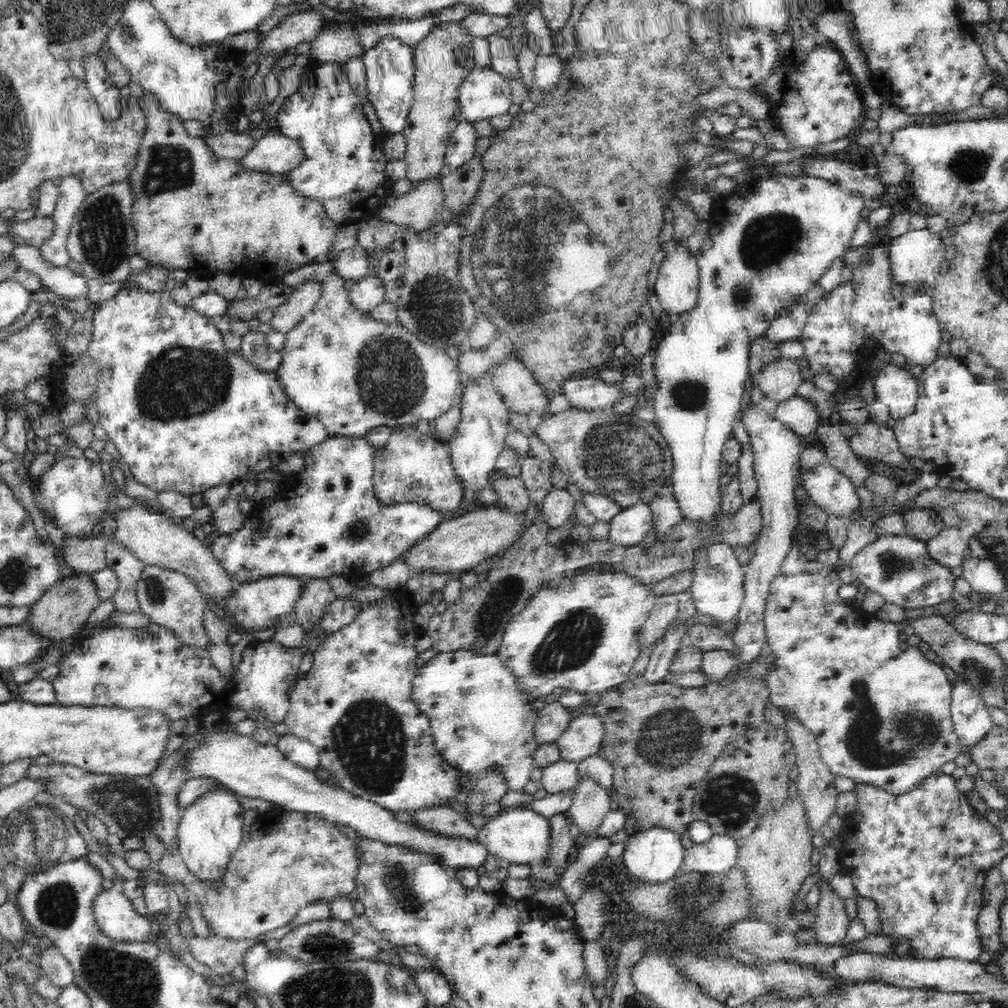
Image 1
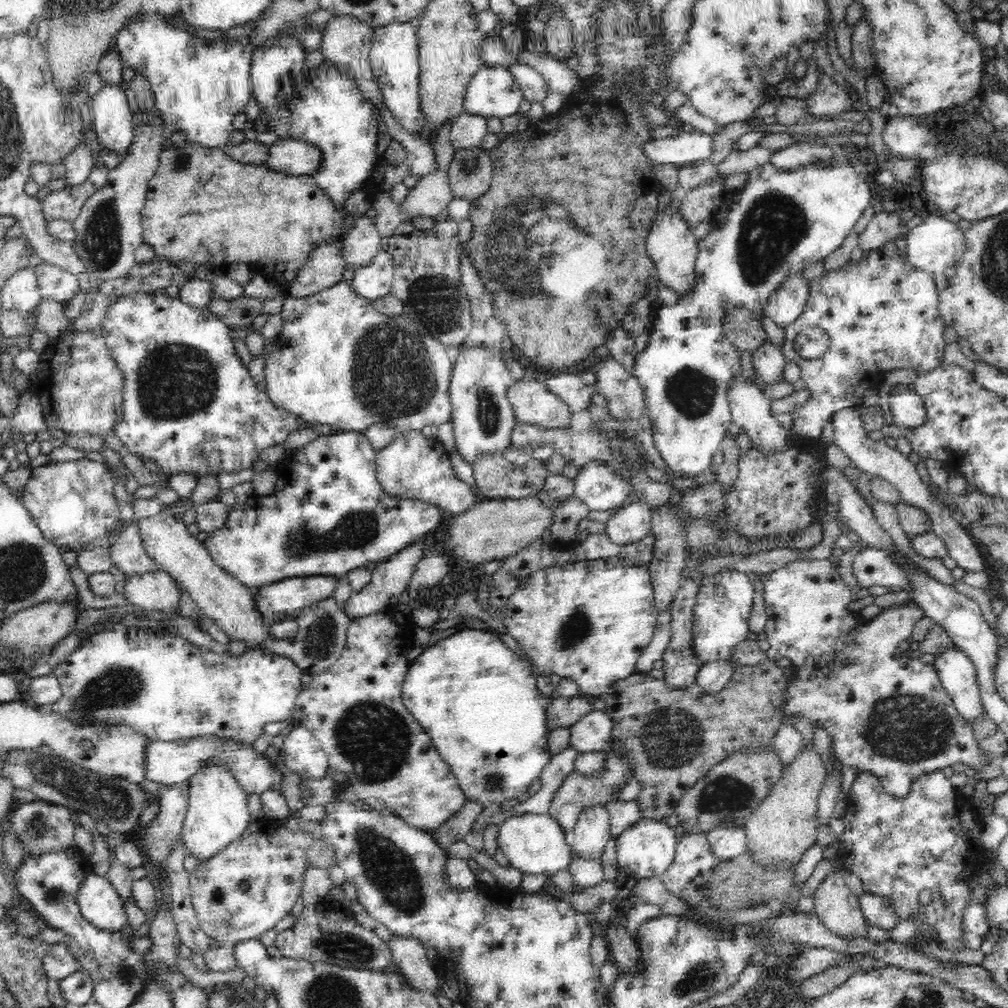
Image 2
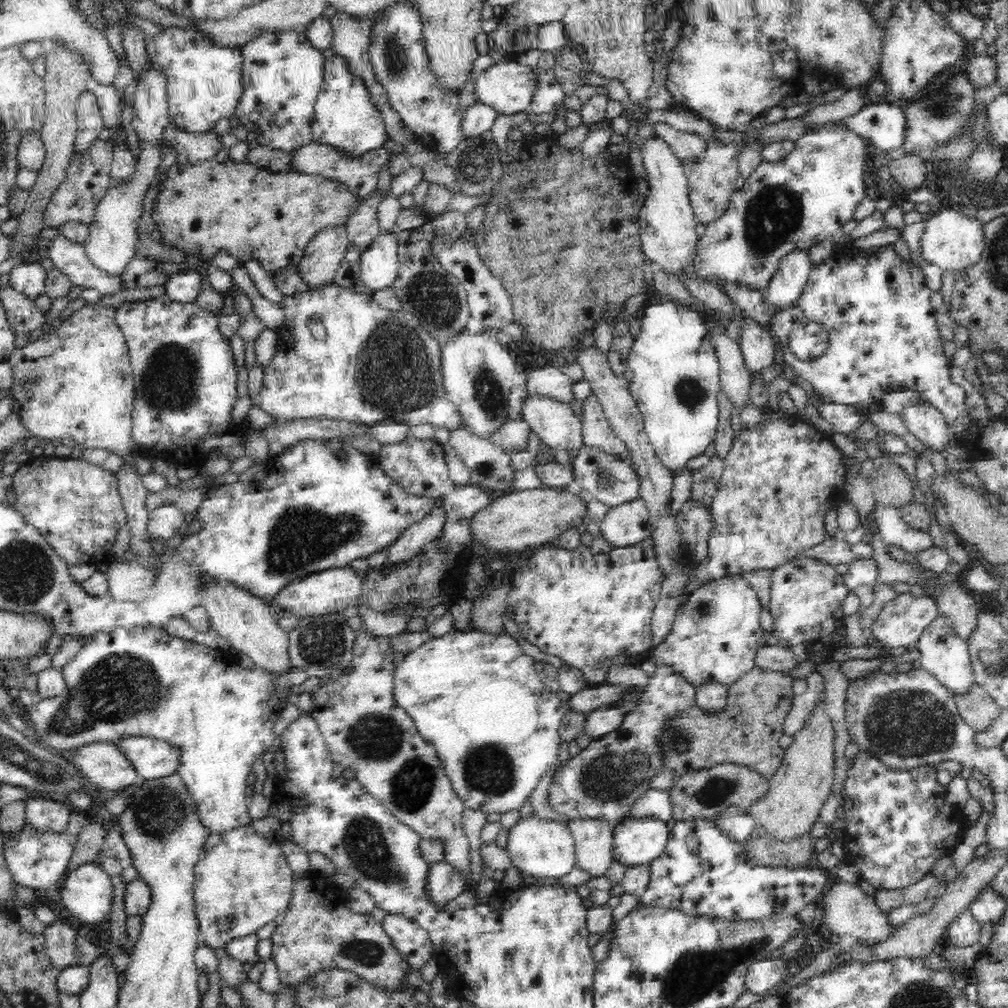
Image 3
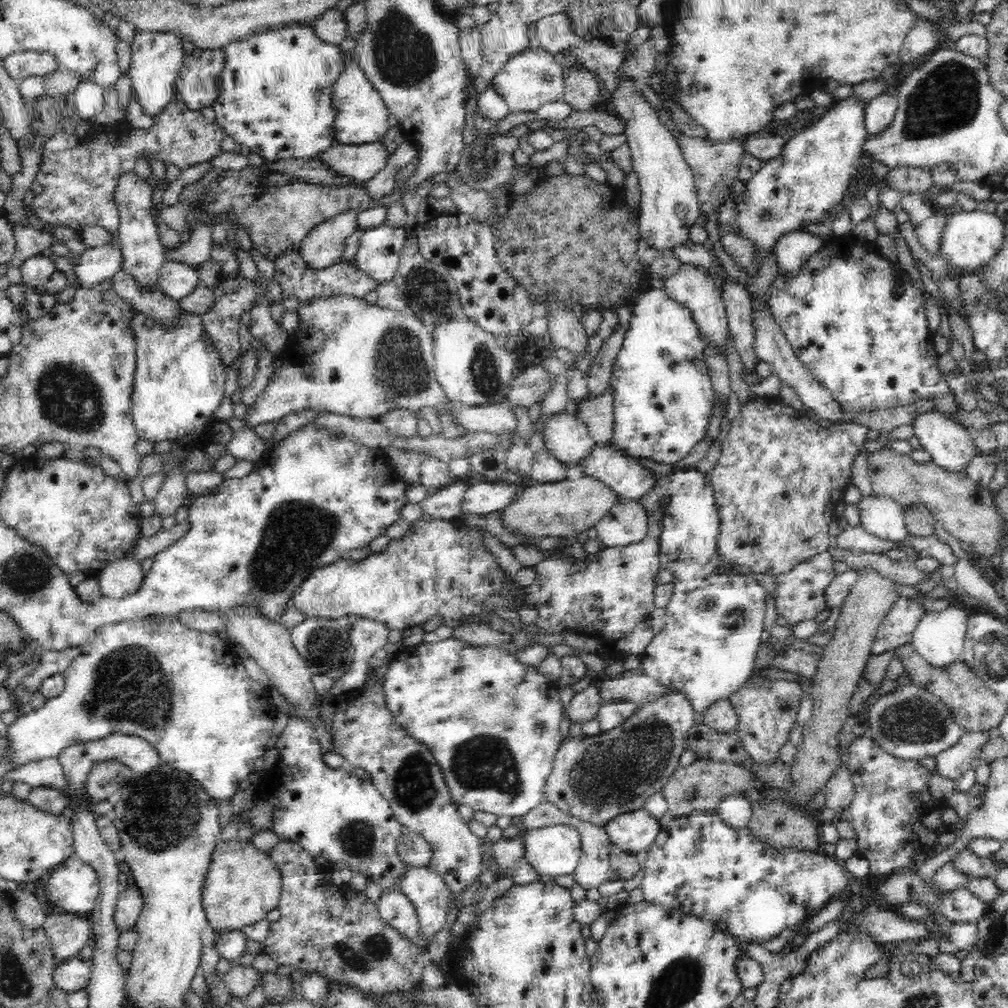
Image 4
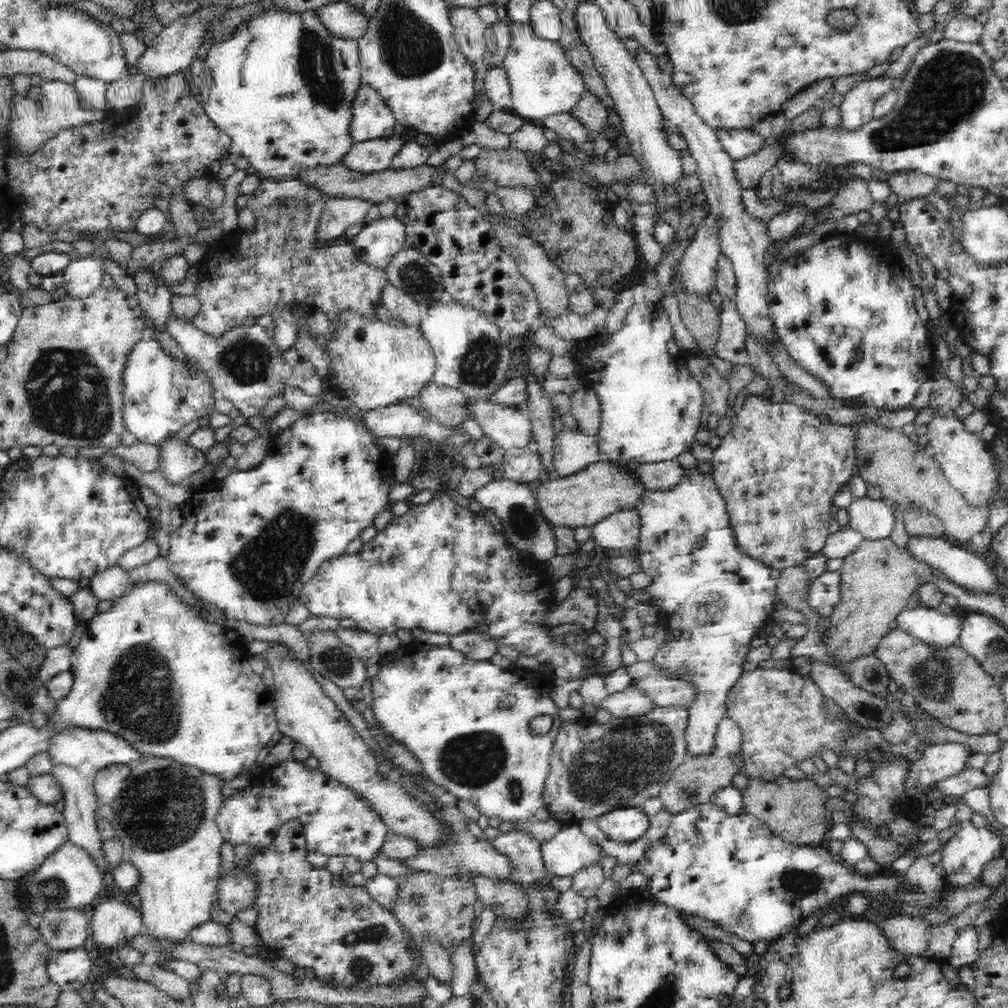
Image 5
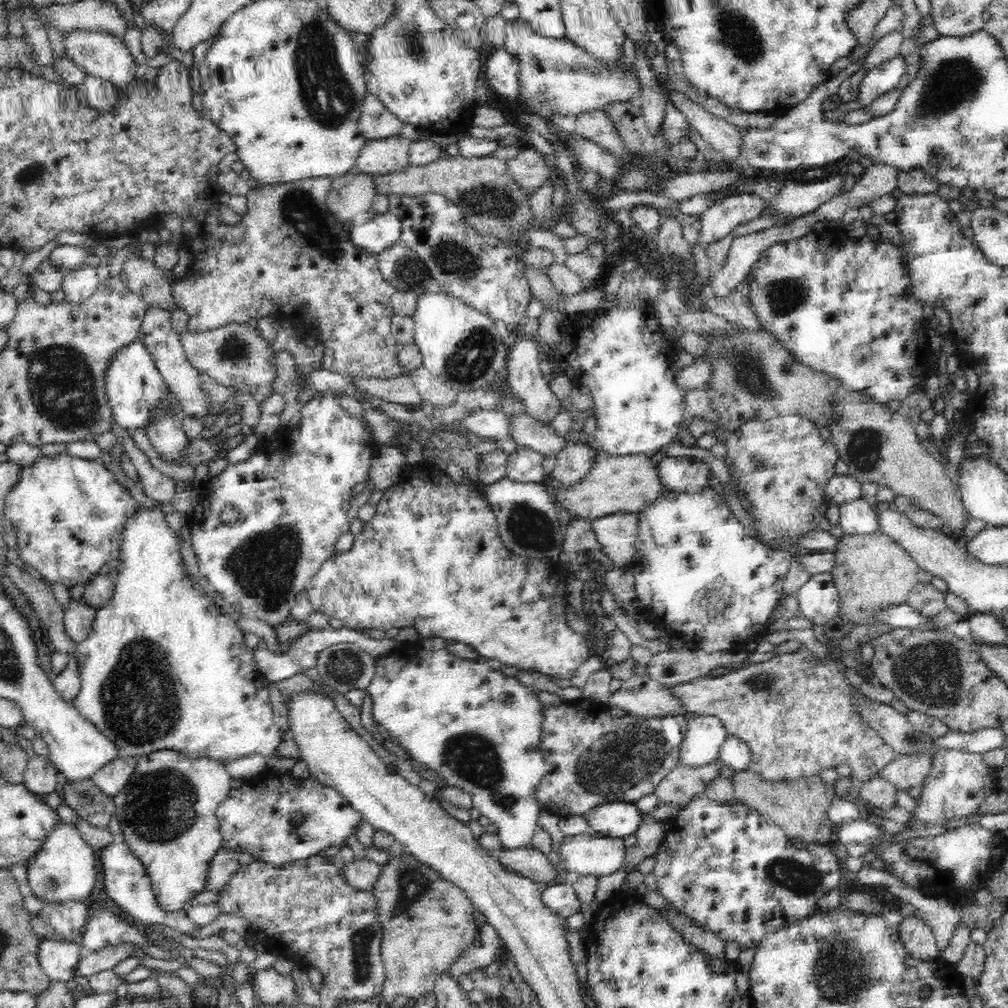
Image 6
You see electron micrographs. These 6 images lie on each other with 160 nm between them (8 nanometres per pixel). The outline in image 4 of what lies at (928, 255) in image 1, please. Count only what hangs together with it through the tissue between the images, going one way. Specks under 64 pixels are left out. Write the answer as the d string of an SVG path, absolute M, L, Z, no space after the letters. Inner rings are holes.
M982 210L962 211L947 218L944 232L942 232L942 244L938 254L951 264L957 266L960 274L974 272L984 266L997 252L1003 240L1005 221L996 213L986 213Z

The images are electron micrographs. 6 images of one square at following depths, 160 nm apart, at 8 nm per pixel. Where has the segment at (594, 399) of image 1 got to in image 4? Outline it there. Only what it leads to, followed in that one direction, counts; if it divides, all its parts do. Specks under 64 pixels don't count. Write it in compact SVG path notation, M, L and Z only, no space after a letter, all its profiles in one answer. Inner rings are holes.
M542 366L526 368L516 378L516 382L512 382L512 388L507 392L506 402L512 408L521 406L523 410L528 410L532 404L542 402L552 386L554 377Z

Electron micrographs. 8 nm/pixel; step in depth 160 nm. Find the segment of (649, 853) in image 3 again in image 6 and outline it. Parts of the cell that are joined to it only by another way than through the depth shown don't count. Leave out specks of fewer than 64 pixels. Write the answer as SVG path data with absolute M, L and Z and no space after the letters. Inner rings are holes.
M610 802L595 806L585 818L590 832L610 838L636 834L644 819L634 803Z

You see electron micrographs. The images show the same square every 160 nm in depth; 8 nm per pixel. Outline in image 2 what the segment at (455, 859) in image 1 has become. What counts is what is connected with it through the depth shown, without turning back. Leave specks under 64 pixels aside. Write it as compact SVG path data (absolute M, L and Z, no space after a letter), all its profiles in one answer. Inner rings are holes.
M197 735L196 738L184 738L174 742L152 741L147 749L147 779L159 783L161 787L189 781L198 773L209 768L209 763L216 761L218 767L232 774L234 781L241 786L245 794L262 795L268 788L280 788L280 772L270 766L266 756L254 752L251 743L224 735Z

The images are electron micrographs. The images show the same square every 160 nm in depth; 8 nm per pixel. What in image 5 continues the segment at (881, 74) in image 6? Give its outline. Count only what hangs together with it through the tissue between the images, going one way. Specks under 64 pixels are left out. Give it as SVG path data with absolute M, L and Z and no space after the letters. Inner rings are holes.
M882 75L870 80L858 81L847 93L843 94L843 101L840 104L840 113L842 113L842 124L838 126L843 132L855 132L856 129L862 128L867 122L872 120L872 110L876 104L877 98L886 94L890 89L897 86L897 81Z

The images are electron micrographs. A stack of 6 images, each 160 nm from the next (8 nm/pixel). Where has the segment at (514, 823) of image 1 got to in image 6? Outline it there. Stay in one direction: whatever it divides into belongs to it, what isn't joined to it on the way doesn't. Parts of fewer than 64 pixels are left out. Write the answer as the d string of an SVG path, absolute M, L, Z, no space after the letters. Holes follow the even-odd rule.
M589 833L565 836L559 858L567 872L608 876L625 866L627 852L623 838Z

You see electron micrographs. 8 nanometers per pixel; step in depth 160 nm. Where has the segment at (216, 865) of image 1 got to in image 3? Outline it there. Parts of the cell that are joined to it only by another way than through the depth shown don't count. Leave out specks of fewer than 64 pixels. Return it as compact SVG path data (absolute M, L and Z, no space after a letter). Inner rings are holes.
M146 625L140 627L120 628L117 627L106 634L97 634L90 638L82 645L78 654L74 656L70 662L62 666L62 674L65 680L64 690L55 697L47 698L46 700L36 699L35 703L28 708L28 726L32 729L32 734L36 736L34 744L46 748L52 753L70 754L73 747L84 746L85 743L90 742L112 742L118 741L126 737L148 737L156 740L162 740L170 743L174 747L178 747L180 752L183 752L183 762L179 768L179 776L182 778L184 785L188 787L189 794L192 796L194 802L197 803L197 815L200 826L204 827L208 833L224 834L231 833L232 830L239 829L240 826L249 825L252 820L248 811L248 776L253 773L252 767L257 759L269 750L274 742L275 735L272 728L278 720L280 713L286 707L286 697L290 694L286 693L286 688L291 686L298 686L309 676L299 668L293 667L288 671L281 673L274 673L267 669L255 666L252 669L240 668L239 664L229 664L228 656L231 654L231 649L217 648L213 649L209 646L198 644L194 641L187 641L183 638L170 635L162 629L162 625Z

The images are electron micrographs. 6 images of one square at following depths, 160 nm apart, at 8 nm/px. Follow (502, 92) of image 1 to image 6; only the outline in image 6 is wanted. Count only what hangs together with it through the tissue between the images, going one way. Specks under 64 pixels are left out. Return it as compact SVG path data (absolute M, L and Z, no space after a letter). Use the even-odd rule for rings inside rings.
M520 18L510 21L505 27L505 40L503 44L505 52L508 52L509 56L512 56L518 65L517 96L520 106L523 105L524 108L528 108L525 104L528 104L530 100L534 100L540 105L540 108L544 109L544 112L551 114L551 116L553 114L577 116L580 112L588 112L588 110L604 110L610 102L616 102L616 100L621 100L622 102L632 101L634 104L639 104L642 90L639 88L640 78L636 76L637 73L632 67L632 61L636 52L634 45L635 42L632 39L626 38L622 52L631 70L618 71L617 69L616 71L609 71L608 67L589 56L588 53L584 52L584 49L576 46L567 38L548 38L544 35L536 34L531 30L531 26Z

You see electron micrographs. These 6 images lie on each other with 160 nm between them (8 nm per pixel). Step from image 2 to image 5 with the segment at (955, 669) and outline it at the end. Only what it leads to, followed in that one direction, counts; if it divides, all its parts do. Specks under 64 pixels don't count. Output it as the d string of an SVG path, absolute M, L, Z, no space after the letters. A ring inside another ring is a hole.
M928 607L906 608L895 618L900 630L914 635L916 639L936 649L958 643L963 620L964 618L954 613L945 615L938 609Z

